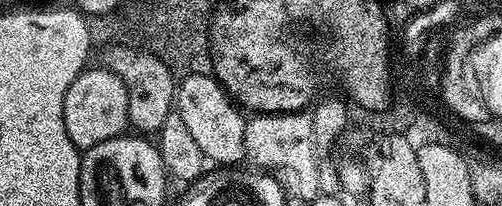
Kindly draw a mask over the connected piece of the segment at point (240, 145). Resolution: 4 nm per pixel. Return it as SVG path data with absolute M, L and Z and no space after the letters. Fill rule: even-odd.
M204 74L183 75L176 88L176 111L180 118L184 118L192 138L200 145L207 161L218 166L234 166L245 157L244 130L247 117L213 77Z

